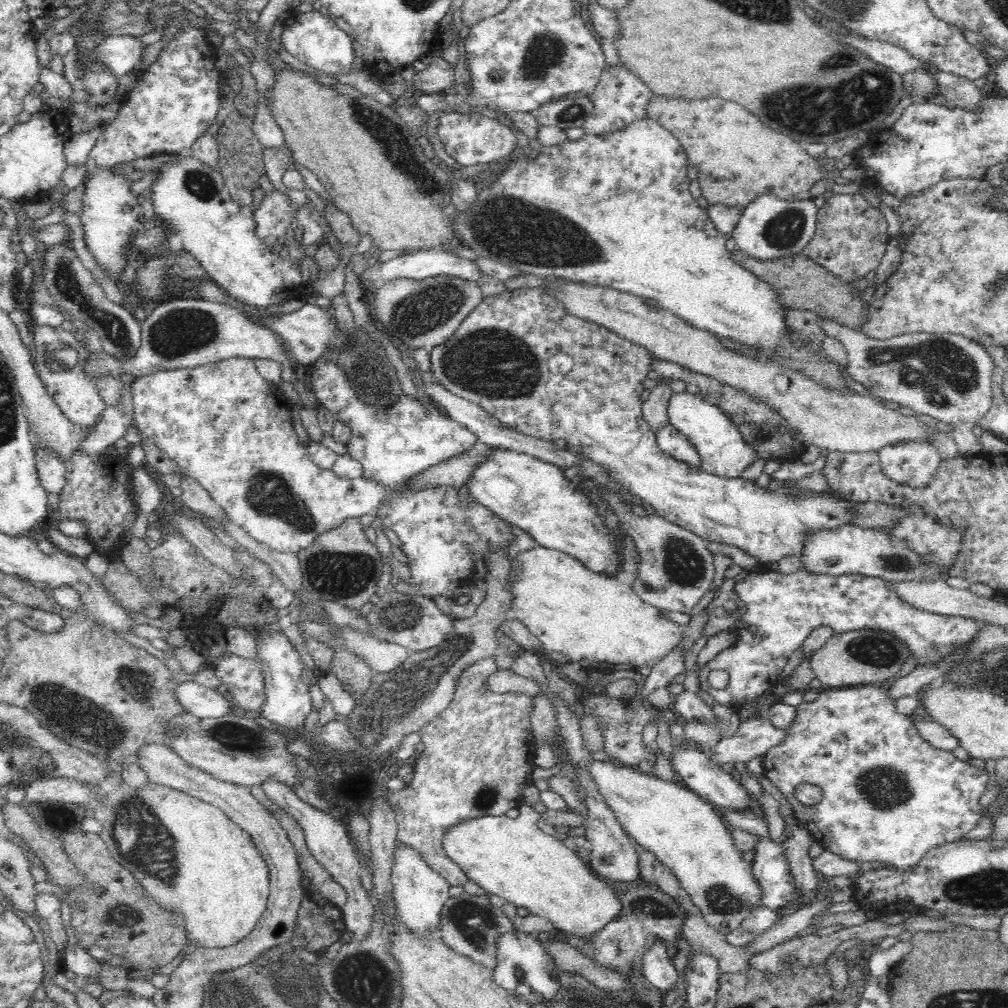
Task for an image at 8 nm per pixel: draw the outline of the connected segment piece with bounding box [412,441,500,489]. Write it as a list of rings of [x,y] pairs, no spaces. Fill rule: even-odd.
[[[477,442],[469,451],[453,459],[436,464],[426,469],[412,484],[416,489],[423,489],[430,485],[450,485],[459,489],[472,478],[474,470],[486,462],[486,458],[496,452],[497,447]]]

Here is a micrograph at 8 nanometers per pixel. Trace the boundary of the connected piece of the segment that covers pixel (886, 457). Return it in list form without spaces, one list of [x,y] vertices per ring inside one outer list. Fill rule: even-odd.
[[[901,443],[879,450],[884,475],[900,486],[926,488],[941,464],[939,450],[934,445]]]

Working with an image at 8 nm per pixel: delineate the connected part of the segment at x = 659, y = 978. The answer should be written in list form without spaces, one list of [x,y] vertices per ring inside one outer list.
[[[651,937],[649,948],[644,952],[641,959],[643,960],[644,976],[650,984],[664,993],[674,988],[680,974],[676,971],[672,957],[668,954],[666,941]]]

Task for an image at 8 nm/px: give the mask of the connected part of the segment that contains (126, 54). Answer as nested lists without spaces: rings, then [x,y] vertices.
[[[110,35],[106,42],[96,48],[90,55],[98,56],[98,61],[106,64],[118,76],[135,72],[136,66],[142,62],[146,52],[146,44],[137,36]]]

